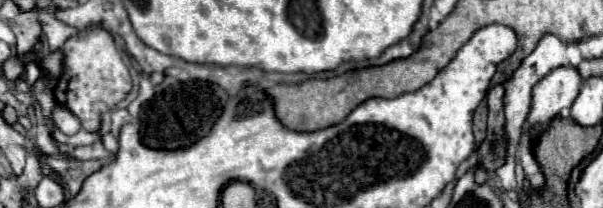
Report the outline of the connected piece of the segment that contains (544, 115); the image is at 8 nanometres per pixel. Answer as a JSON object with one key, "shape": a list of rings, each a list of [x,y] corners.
{"shape":[[[558,67],[558,69],[554,69],[548,77],[540,79],[540,81],[534,85],[534,91],[532,91],[532,107],[530,107],[530,113],[528,113],[528,125],[522,129],[520,143],[518,143],[520,163],[522,163],[524,173],[526,173],[526,179],[530,181],[530,185],[532,185],[534,191],[542,191],[542,189],[546,187],[544,173],[542,173],[538,161],[534,159],[534,151],[532,151],[532,147],[536,145],[536,139],[540,137],[540,127],[542,127],[544,123],[550,123],[550,121],[552,121],[554,117],[558,117],[562,111],[570,109],[570,105],[572,105],[574,99],[578,97],[580,85],[582,85],[582,77],[580,77],[580,73],[578,73],[574,67]]]}

